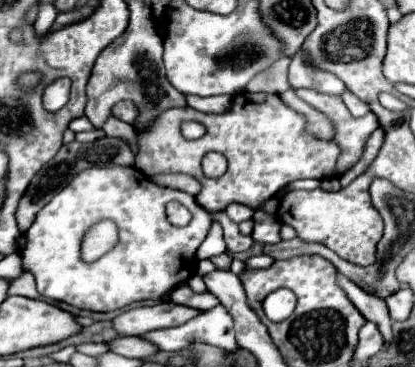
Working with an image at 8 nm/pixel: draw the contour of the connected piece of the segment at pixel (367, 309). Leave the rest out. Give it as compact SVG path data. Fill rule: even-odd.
M337 272L337 284L343 288L343 292L349 296L349 300L355 304L355 308L365 316L365 320L375 322L385 338L387 344L393 339L391 329L391 316L385 306L385 300L361 290L357 284L353 284L349 278L345 278L341 272Z

